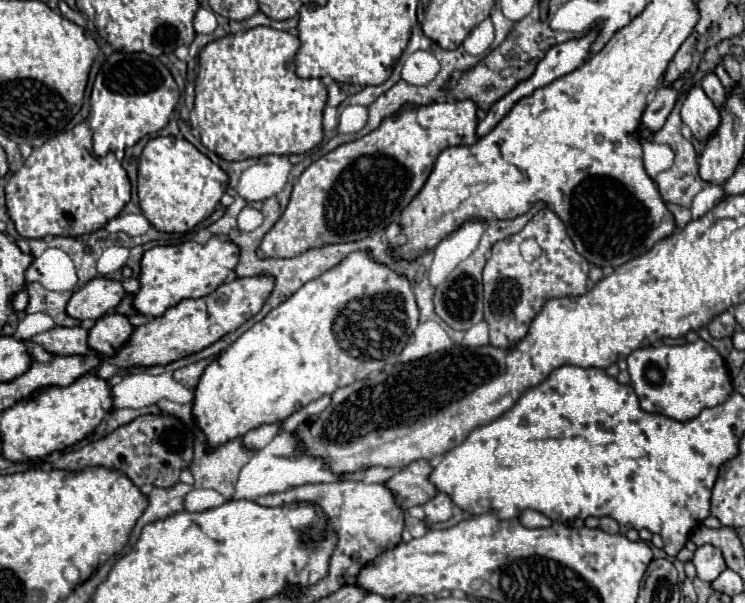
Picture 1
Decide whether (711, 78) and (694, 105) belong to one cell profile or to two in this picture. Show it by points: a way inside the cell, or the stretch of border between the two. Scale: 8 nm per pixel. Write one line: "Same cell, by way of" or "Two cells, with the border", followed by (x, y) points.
Two cells, with the border (698, 81), (700, 85), (703, 87), (705, 94), (707, 94), (707, 96), (712, 100), (712, 103), (715, 104), (715, 106), (719, 109)

